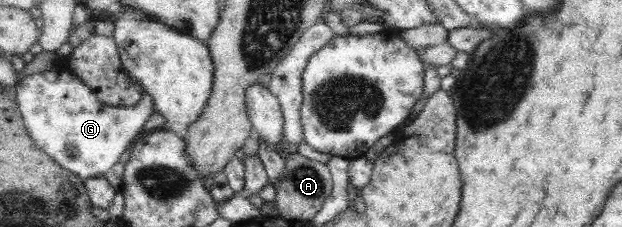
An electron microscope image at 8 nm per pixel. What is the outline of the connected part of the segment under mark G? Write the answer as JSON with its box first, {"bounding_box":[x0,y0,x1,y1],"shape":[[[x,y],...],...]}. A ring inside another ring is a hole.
{"bounding_box":[17,56,156,180],"shape":[[[68,56],[43,73],[21,77],[17,83],[18,104],[26,121],[26,128],[38,149],[45,149],[55,162],[83,180],[105,175],[112,170],[121,155],[134,146],[145,132],[143,127],[156,112],[155,102],[134,77],[129,79],[141,91],[142,100],[131,108],[115,108],[102,100],[67,67]]]}

